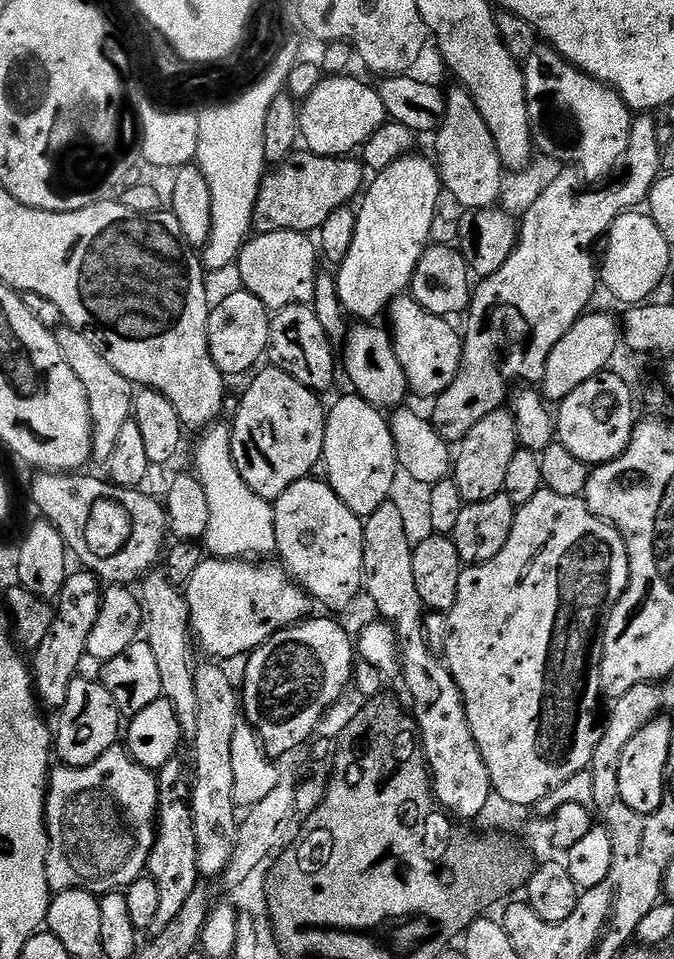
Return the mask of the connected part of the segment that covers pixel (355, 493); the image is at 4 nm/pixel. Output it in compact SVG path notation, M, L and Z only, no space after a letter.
M353 392L346 394L327 411L322 462L332 491L356 516L367 518L378 510L378 506L389 503L389 497L395 491L396 472L398 476L396 447L391 425L381 409Z

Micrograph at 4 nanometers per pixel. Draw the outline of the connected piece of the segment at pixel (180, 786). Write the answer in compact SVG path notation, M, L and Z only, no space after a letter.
M179 759L171 760L157 773L160 802L157 808L157 834L148 860L147 871L158 886L158 912L148 922L150 934L156 935L168 925L169 919L176 916L178 910L186 904L190 894L197 891L200 881L198 870L197 840L193 830L192 809L186 801L189 785L182 778L182 766Z

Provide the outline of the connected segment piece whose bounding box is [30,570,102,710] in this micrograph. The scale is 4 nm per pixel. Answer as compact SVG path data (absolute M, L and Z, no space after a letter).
M87 570L73 571L62 586L60 595L54 601L54 615L50 634L42 641L42 646L34 649L30 660L30 671L34 691L39 703L45 709L59 710L66 702L66 693L70 682L77 679L80 663L88 656L88 639L94 622L98 620L102 599L102 581L100 577Z

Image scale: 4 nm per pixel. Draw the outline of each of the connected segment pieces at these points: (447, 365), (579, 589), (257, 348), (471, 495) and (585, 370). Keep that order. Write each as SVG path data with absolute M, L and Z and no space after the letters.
M410 294L399 296L392 301L386 313L386 320L392 323L392 345L398 354L398 362L402 362L409 389L415 395L417 392L418 395L429 398L441 396L450 386L450 382L454 382L460 369L464 353L461 333L455 332L445 317L430 314Z
M545 486L541 487L538 494L534 494L534 498L530 498L530 502L517 507L514 526L510 530L510 538L506 538L506 546L502 546L502 550L498 550L498 554L494 554L490 562L474 564L461 571L458 598L446 616L447 636L443 640L442 656L454 682L460 688L460 696L464 699L464 713L474 734L474 742L486 762L486 770L492 779L492 791L510 802L513 809L531 809L567 779L591 765L592 755L600 741L602 724L599 719L596 721L596 700L588 696L588 687L591 684L593 687L594 684L593 677L592 680L588 677L588 671L591 668L593 671L594 668L593 661L592 664L588 661L588 647L595 636L597 639L606 610L612 609L618 603L627 585L628 551L620 531L613 524L607 524L602 518L593 516L592 511L578 502L577 498L563 497Z
M242 288L211 307L208 315L207 340L211 357L221 373L232 378L248 371L271 343L271 315L260 299Z
M507 407L486 414L486 418L482 418L482 422L478 422L478 426L474 426L474 430L470 430L470 434L459 441L458 451L454 456L454 479L465 504L486 502L503 493L506 470L517 447L516 417Z
M589 311L578 318L566 334L562 334L562 342L550 350L550 358L546 358L542 392L549 401L559 402L564 400L582 382L590 382L590 378L601 375L604 367L616 356L616 351L622 348L622 324L619 319L607 316L604 312Z

